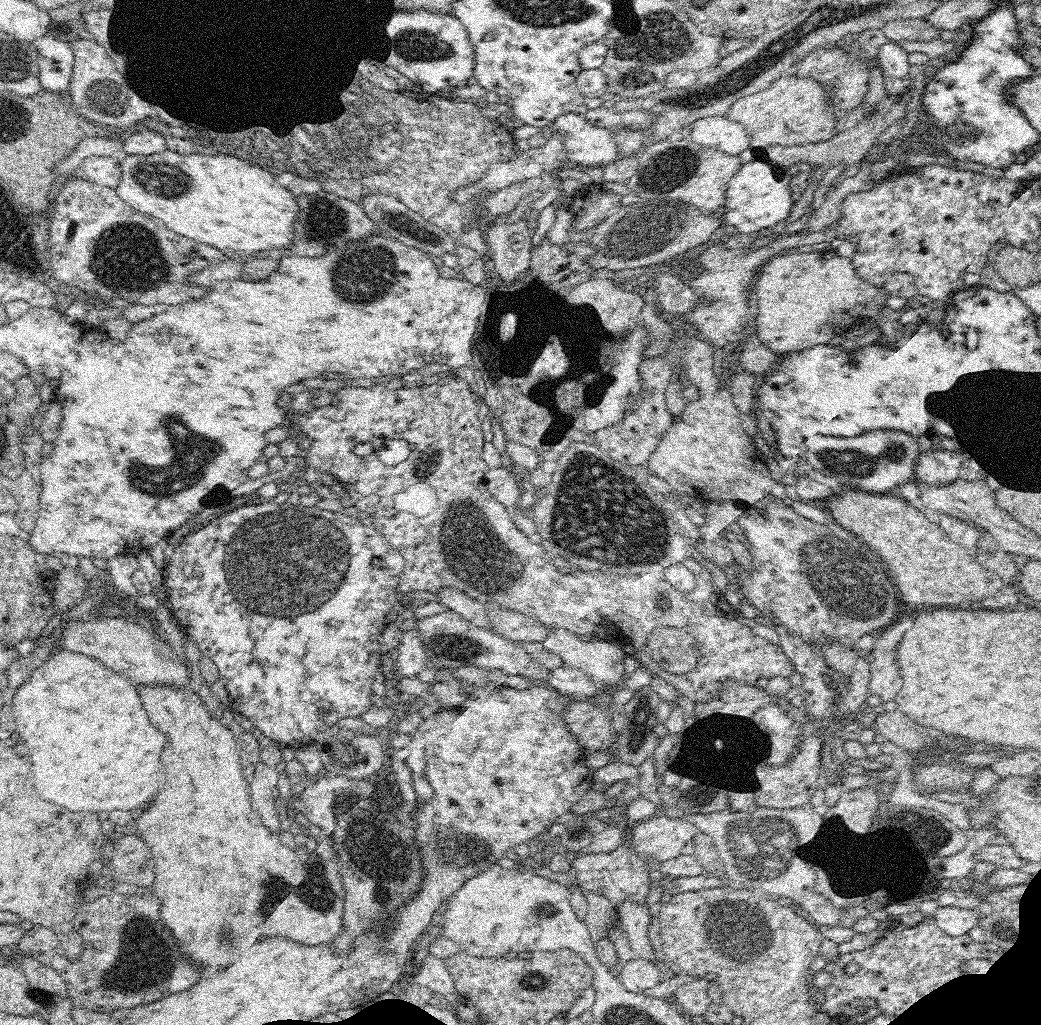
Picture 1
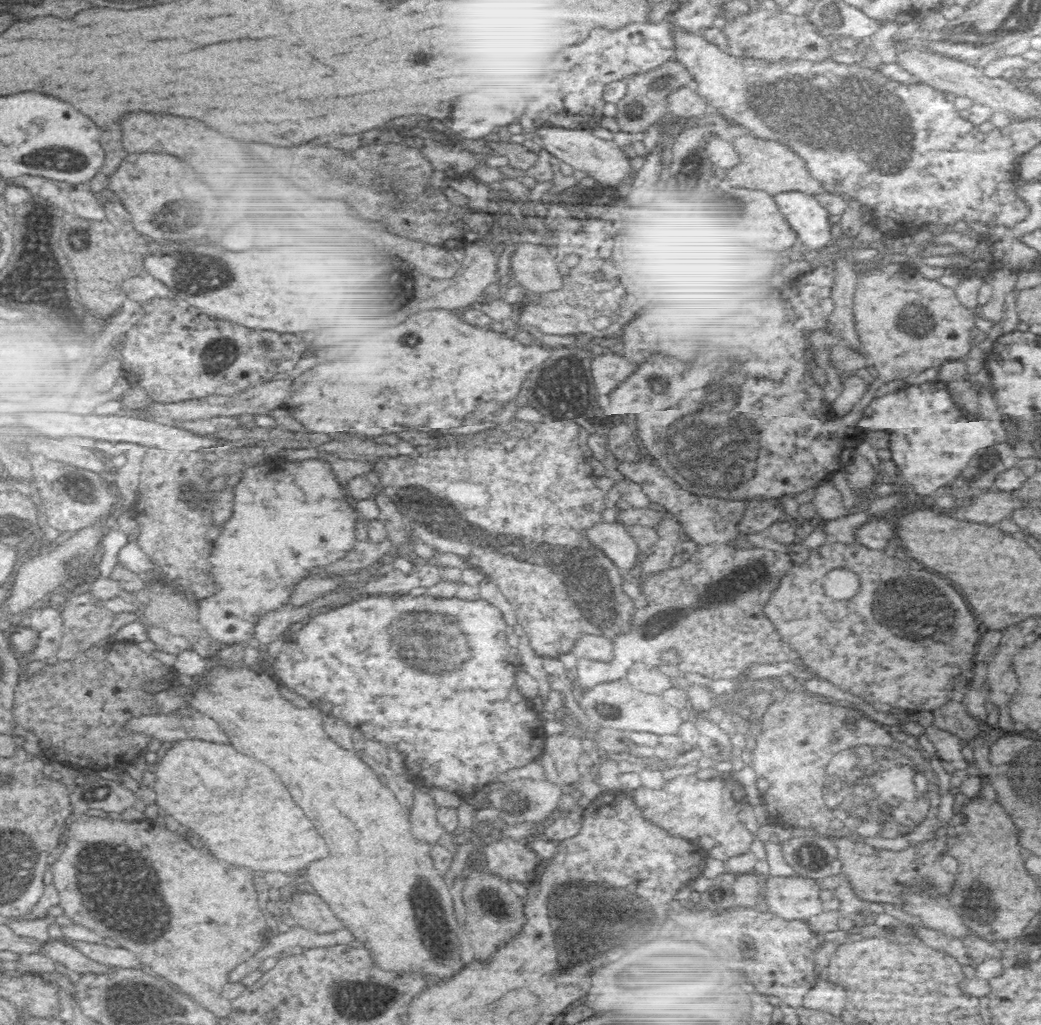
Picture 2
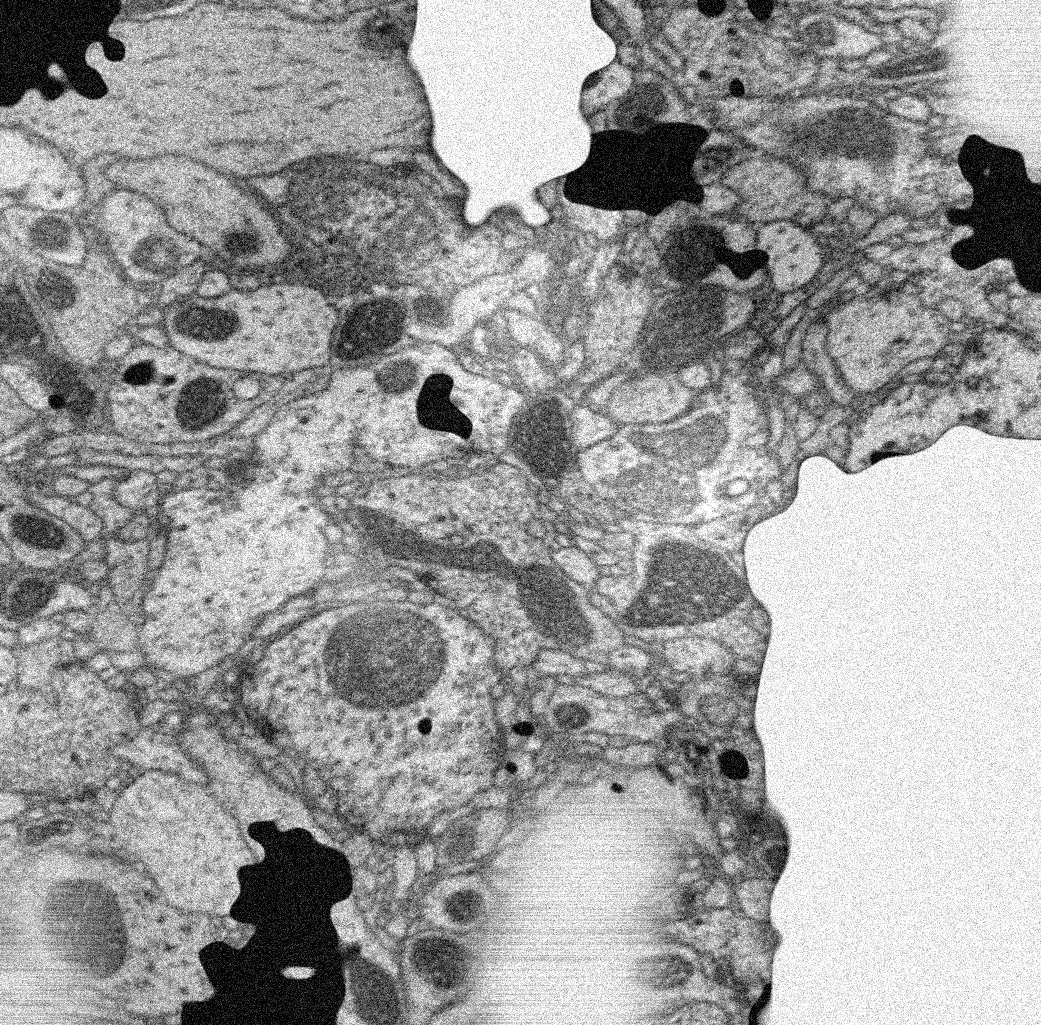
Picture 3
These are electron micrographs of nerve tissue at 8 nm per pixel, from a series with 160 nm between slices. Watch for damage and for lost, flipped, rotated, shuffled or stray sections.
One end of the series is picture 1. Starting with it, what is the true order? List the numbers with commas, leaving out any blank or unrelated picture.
1, 3, 2

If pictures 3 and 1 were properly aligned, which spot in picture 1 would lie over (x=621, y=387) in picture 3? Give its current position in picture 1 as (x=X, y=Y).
(x=565, y=281)

